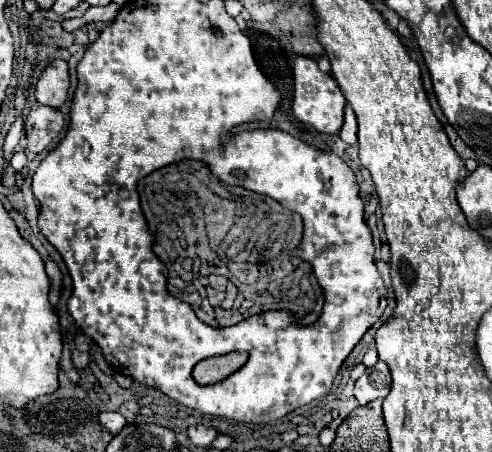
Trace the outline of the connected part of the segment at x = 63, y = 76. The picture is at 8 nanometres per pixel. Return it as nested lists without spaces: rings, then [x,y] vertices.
[[[55,60],[39,76],[35,84],[35,98],[45,106],[59,108],[67,98],[67,90],[69,90],[67,62]]]

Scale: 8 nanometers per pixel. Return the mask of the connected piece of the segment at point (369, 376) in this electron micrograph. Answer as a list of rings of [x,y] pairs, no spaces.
[[[377,362],[375,366],[367,368],[365,374],[355,382],[355,398],[359,404],[369,404],[377,398],[385,398],[391,388],[391,372],[385,362]]]

